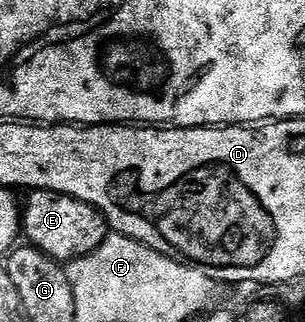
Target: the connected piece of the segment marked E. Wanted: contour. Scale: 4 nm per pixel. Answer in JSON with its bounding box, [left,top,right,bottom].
[21,190,107,264]

